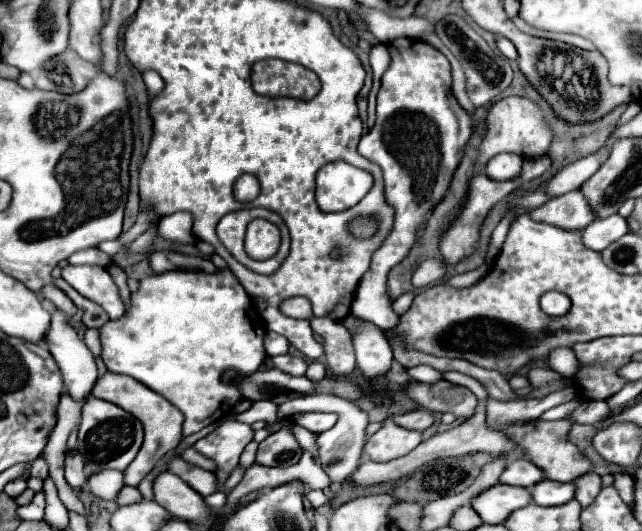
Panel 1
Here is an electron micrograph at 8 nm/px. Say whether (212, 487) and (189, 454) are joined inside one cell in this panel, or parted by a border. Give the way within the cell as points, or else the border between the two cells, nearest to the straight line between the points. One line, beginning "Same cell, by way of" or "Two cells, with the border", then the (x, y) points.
Two cells, with the border (180, 457), (184, 458), (189, 464), (193, 464), (193, 466), (198, 466), (199, 468), (204, 468), (205, 470), (216, 473)

